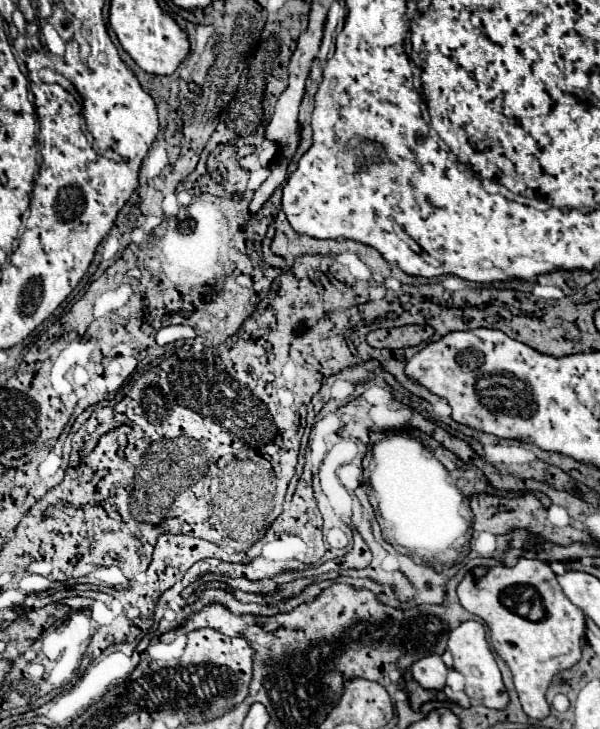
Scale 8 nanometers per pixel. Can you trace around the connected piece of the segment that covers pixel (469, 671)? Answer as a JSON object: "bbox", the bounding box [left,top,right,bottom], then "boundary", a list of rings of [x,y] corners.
{"bbox":[449,620,507,708],"boundary":[[[467,620],[461,626],[457,626],[449,634],[449,652],[453,654],[455,668],[465,674],[465,694],[475,702],[483,704],[487,708],[505,708],[507,706],[507,692],[501,682],[501,672],[495,664],[495,658],[489,650],[489,644],[485,640],[485,626],[477,620]]]}

